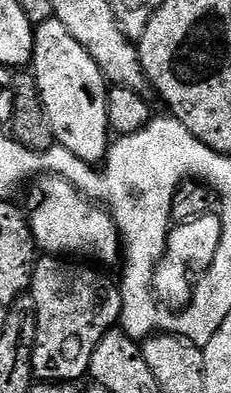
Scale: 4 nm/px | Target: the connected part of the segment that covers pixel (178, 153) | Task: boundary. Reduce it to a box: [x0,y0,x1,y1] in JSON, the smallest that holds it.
[64,118,203,283]

